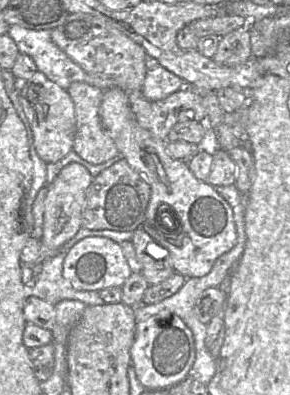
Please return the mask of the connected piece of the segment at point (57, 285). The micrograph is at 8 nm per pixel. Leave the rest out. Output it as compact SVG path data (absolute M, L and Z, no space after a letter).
M67 251L51 256L33 266L34 280L28 287L29 295L53 305L62 300L77 300L86 305L101 305L98 291L79 291L63 277L63 262Z

